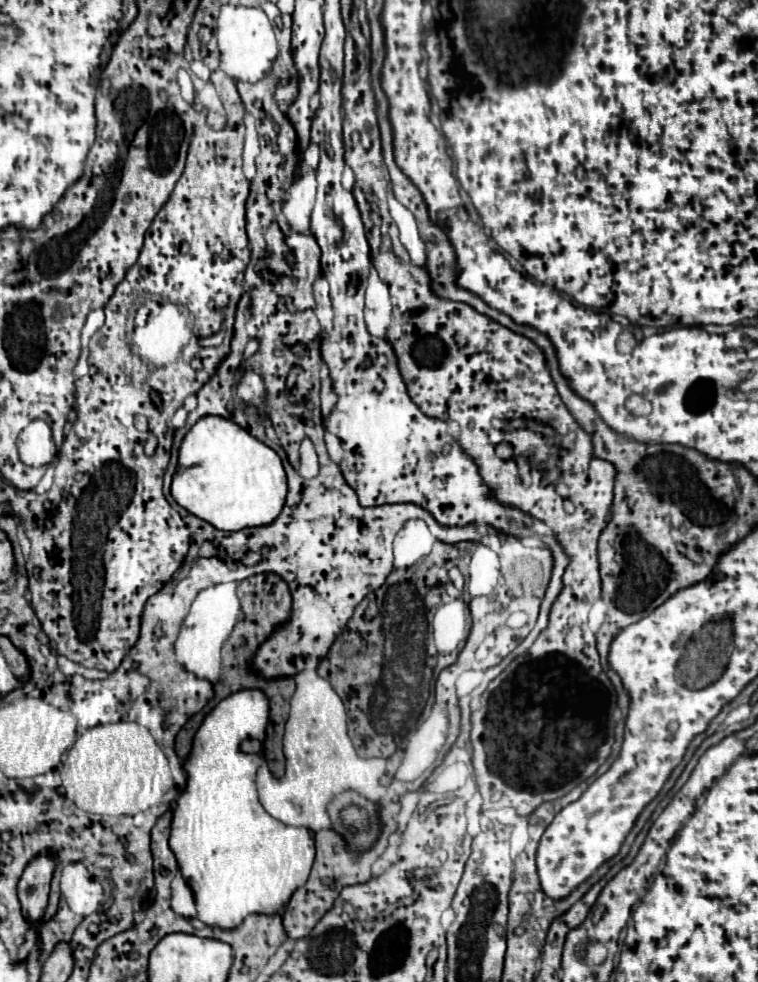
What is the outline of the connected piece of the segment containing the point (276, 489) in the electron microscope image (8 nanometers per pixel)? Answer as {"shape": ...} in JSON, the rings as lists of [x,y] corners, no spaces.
{"shape":[[[202,417],[184,437],[172,497],[192,515],[222,531],[272,523],[286,499],[286,475],[280,457],[246,429],[224,417]]]}

